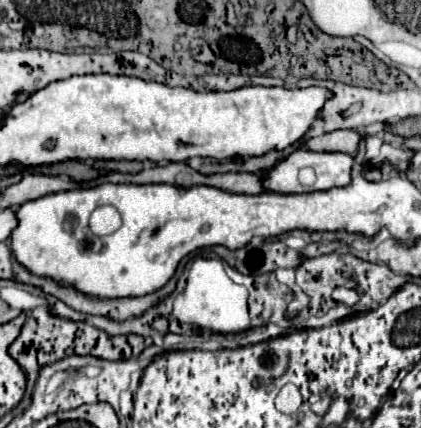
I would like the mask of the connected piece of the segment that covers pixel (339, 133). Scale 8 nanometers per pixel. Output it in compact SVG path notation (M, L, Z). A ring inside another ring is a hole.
M333 130L315 138L307 138L303 140L303 146L307 150L315 150L315 152L347 152L347 154L355 154L359 140L363 138L361 132L357 130Z

